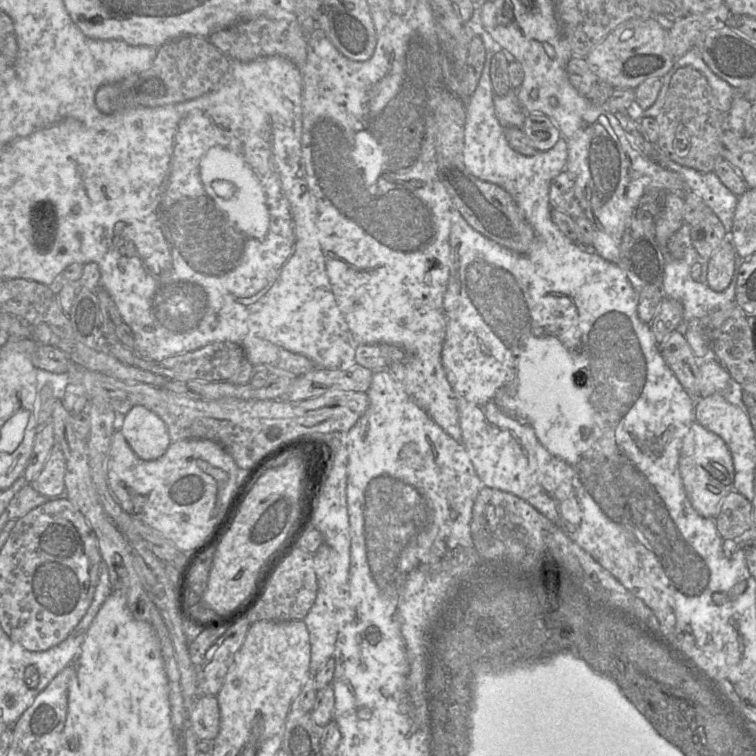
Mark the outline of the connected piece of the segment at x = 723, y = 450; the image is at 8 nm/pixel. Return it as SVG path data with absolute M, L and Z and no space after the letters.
M694 421L682 440L679 472L692 507L703 517L715 520L722 500L734 490L734 466L724 440Z

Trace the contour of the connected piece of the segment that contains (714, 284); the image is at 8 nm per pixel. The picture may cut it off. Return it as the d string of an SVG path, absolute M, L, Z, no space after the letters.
M727 239L707 261L707 285L714 291L724 291L732 281L736 261L734 246Z

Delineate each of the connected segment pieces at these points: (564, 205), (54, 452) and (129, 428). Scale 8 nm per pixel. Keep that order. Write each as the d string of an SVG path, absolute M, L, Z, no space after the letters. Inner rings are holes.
M567 171L560 172L550 183L549 203L551 209L567 214L572 219L584 215L575 195L573 176Z
M55 442L43 470L30 482L38 493L54 499L65 494L66 462L60 445Z
M141 405L125 414L121 432L133 452L145 461L161 457L172 442L165 422Z

